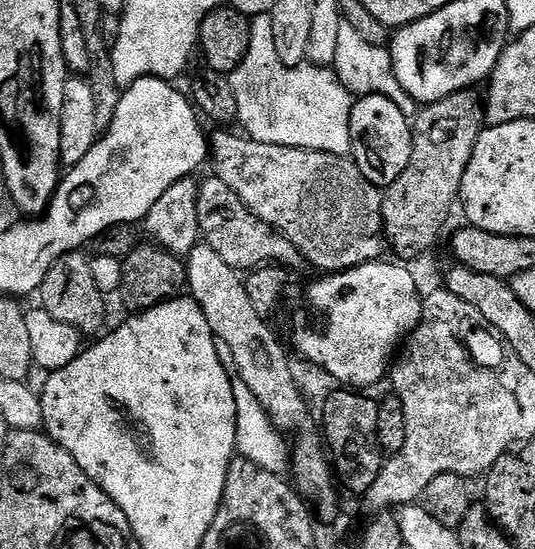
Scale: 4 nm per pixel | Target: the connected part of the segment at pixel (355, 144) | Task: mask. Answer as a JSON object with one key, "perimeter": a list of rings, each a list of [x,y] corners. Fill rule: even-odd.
{"perimeter":[[[380,92],[358,97],[349,120],[351,157],[359,164],[359,172],[363,172],[363,176],[367,176],[367,180],[378,188],[399,180],[399,176],[403,176],[403,168],[407,168],[411,160],[413,128],[410,119],[405,119],[404,112],[395,103],[393,98],[383,96]]]}

